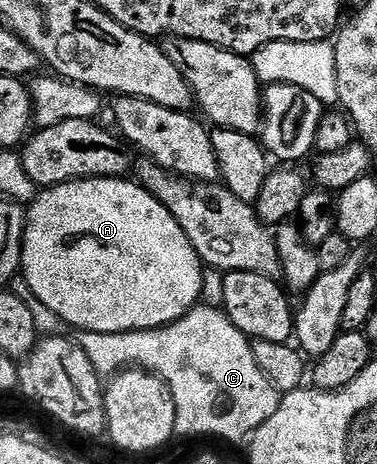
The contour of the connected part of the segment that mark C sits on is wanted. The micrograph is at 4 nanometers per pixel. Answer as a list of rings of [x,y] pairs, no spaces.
[[[220,306],[192,307],[179,321],[155,329],[122,335],[99,333],[95,342],[97,347],[86,346],[85,352],[98,375],[112,377],[130,365],[140,365],[168,383],[175,401],[178,436],[246,438],[259,430],[281,404],[282,392],[275,390],[263,369],[259,369],[249,336],[232,323]]]

